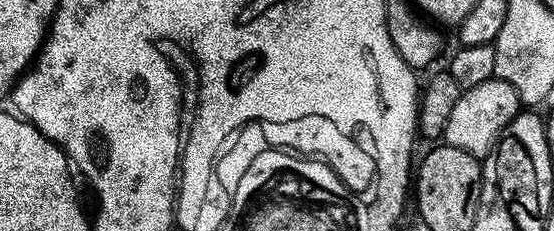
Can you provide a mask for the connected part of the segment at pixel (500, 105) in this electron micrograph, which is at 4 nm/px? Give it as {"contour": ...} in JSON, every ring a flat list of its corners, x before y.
{"contour":[[496,79,479,83,479,87,464,90,459,103,455,103,451,119,447,119,444,144,459,147,459,151,467,151,472,157,484,159,493,152,493,145,501,138,507,123,511,123,511,119,515,119,522,109,523,102,511,83]]}

